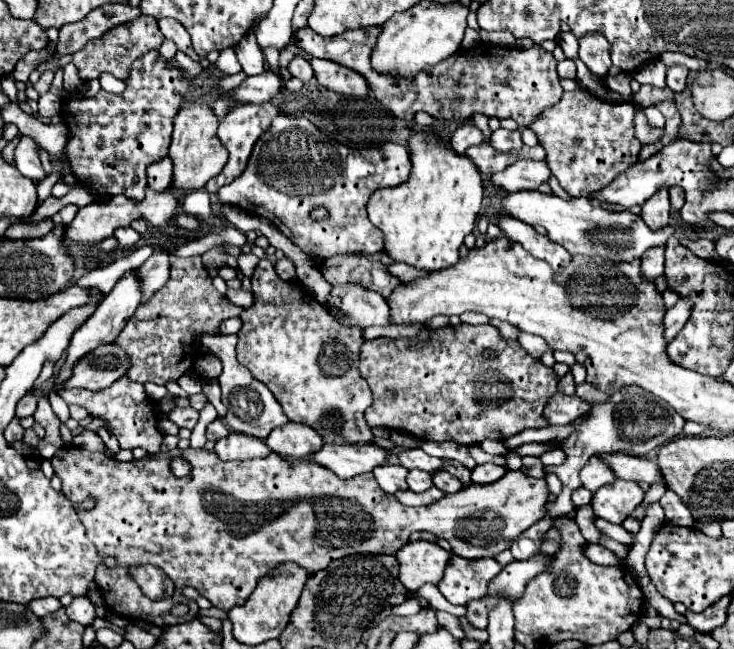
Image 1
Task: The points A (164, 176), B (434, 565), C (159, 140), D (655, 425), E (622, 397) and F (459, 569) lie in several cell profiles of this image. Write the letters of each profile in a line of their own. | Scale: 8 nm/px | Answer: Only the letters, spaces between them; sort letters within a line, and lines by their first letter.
A
B
C
D E
F

